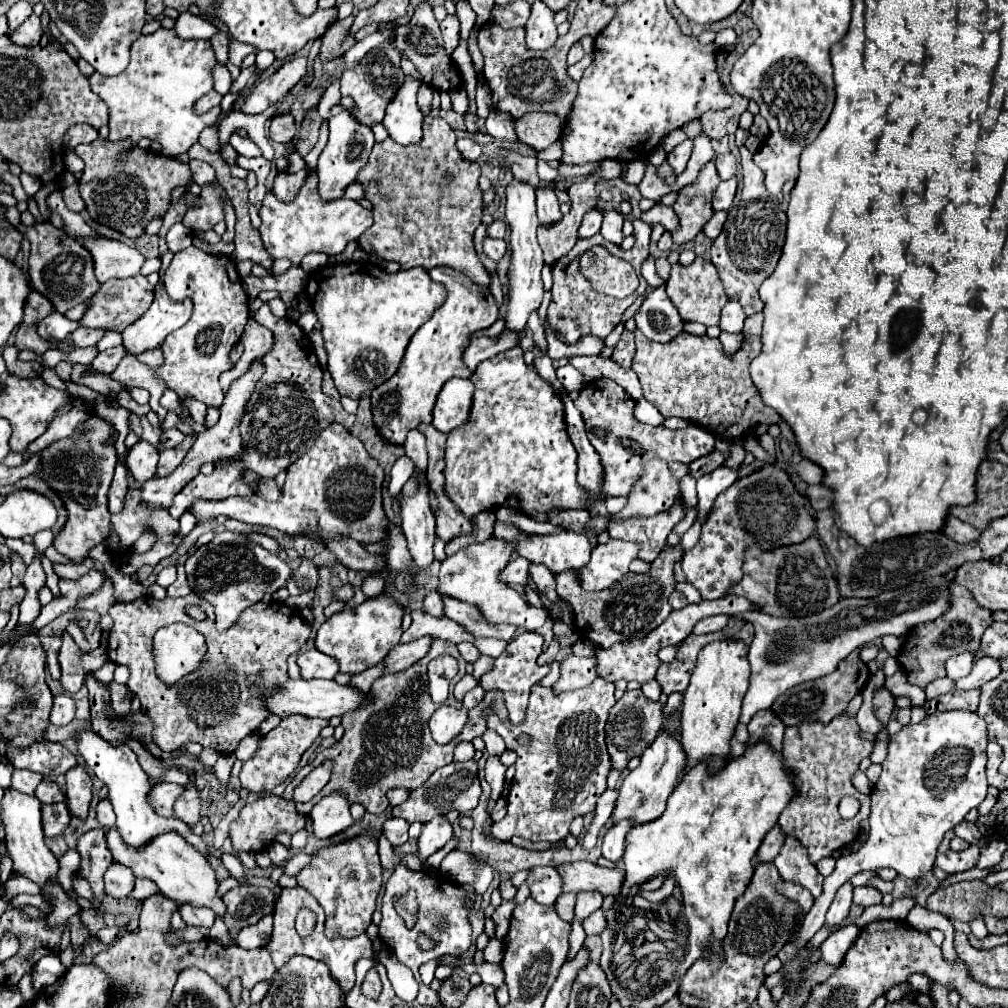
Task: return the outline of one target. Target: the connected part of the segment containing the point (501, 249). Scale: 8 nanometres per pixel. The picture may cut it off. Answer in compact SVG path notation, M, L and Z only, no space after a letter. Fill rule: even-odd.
M487 237L483 247L485 247L487 257L491 257L495 261L501 261L505 257L505 253L507 253L507 243L503 239L491 239L491 237Z

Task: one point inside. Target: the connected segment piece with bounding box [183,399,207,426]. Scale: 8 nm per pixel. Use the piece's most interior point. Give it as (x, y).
(198, 410)

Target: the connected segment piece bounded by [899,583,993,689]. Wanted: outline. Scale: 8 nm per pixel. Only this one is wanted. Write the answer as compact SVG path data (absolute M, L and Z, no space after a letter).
M951 583L949 593L951 593L949 609L943 613L943 617L937 617L935 621L917 625L915 629L911 629L907 633L907 643L905 643L903 653L899 655L899 663L903 663L907 681L911 685L919 685L925 689L933 679L945 677L945 661L959 653L967 653L967 651L975 653L979 649L981 635L993 623L991 611L979 607L975 603L975 599L971 597L971 593L963 585Z

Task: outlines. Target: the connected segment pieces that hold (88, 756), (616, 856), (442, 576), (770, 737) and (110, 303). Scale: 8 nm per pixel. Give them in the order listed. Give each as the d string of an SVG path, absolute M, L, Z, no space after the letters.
M81 727L73 733L73 741L77 743L77 751L85 761L85 767L91 769L109 789L109 797L111 803L115 807L115 815L117 815L117 829L123 837L123 841L127 841L133 847L145 845L147 841L151 841L151 837L165 833L165 831L177 831L179 835L183 835L189 843L195 845L195 849L199 853L203 853L205 857L211 855L211 845L205 843L203 837L197 837L189 831L189 827L175 817L161 817L155 813L155 809L149 803L149 793L153 789L153 785L149 783L147 773L141 769L141 765L137 763L137 755L127 747L127 745L117 745L113 747L109 741L105 741L99 733L93 731L93 727Z
M623 819L623 821L619 821L619 823L615 823L613 827L607 829L607 833L603 837L603 857L605 859L617 862L623 857L625 835L631 827L633 827L633 823L629 819Z
M495 537L487 539L485 543L475 543L475 545L461 549L459 553L455 553L453 557L447 557L441 563L437 593L445 595L445 597L453 597L457 601L463 601L463 603L479 609L481 615L485 617L485 621L491 625L511 623L525 631L541 629L545 625L545 621L549 619L547 609L537 609L537 607L529 605L519 591L515 591L509 583L499 579L499 573L505 569L511 553L513 553L511 543L499 541Z
M771 709L755 713L755 717L747 725L747 729L749 729L749 735L751 735L749 743L755 743L759 739L767 739L777 751L781 751L781 741L783 741L785 725Z
M143 275L105 281L99 287L99 291L89 299L89 307L85 309L83 317L79 319L79 325L95 327L95 329L123 331L131 321L135 321L135 317L141 317L145 313L147 305L151 305L151 297L153 297L153 285Z

